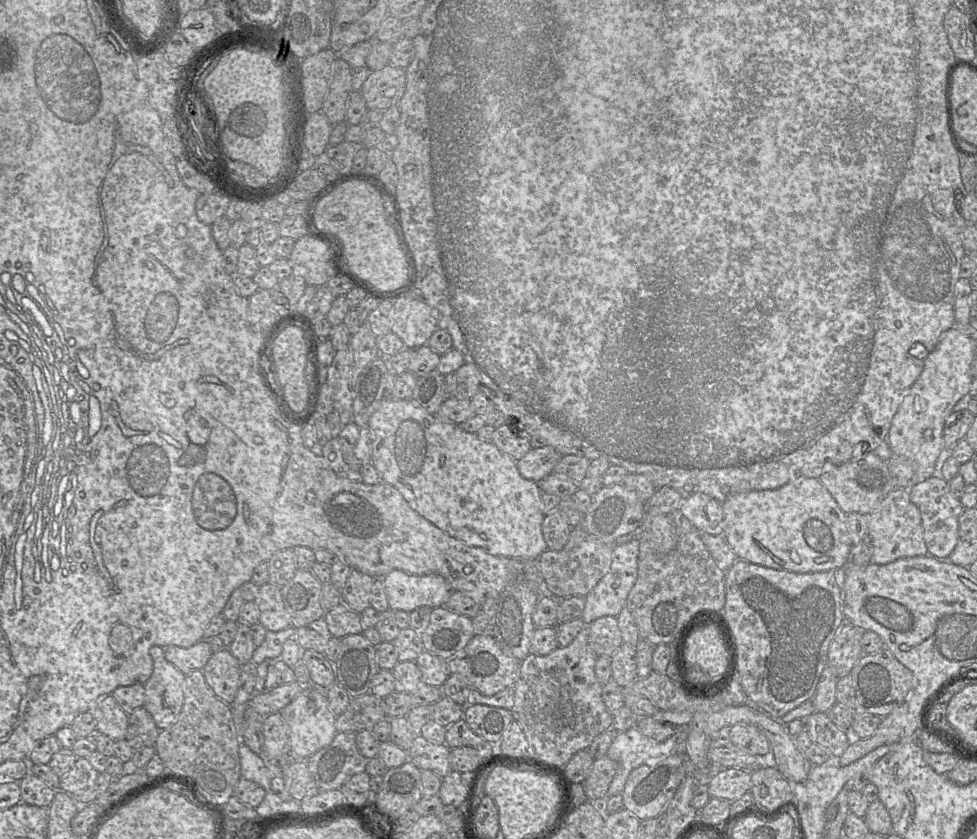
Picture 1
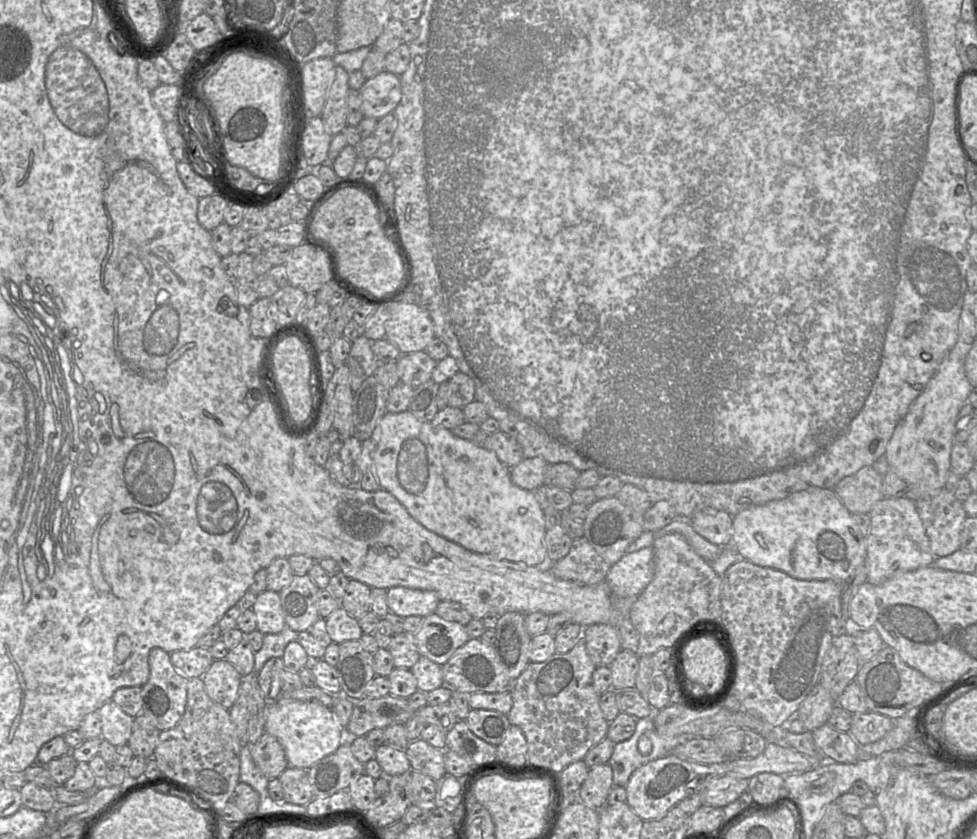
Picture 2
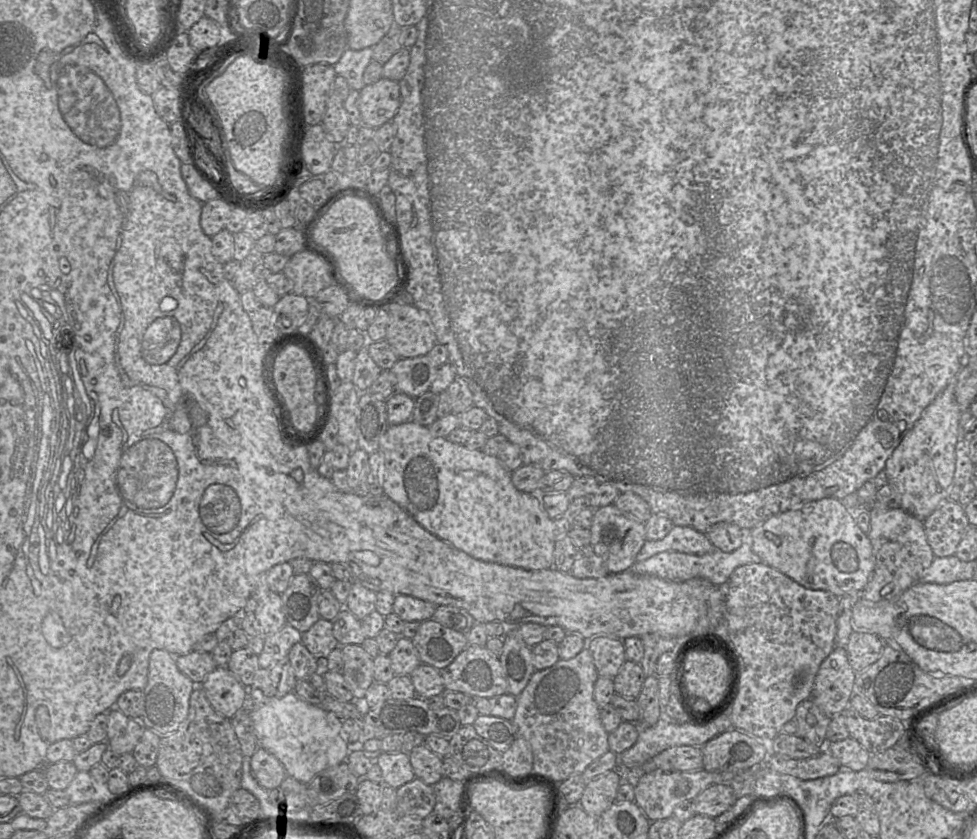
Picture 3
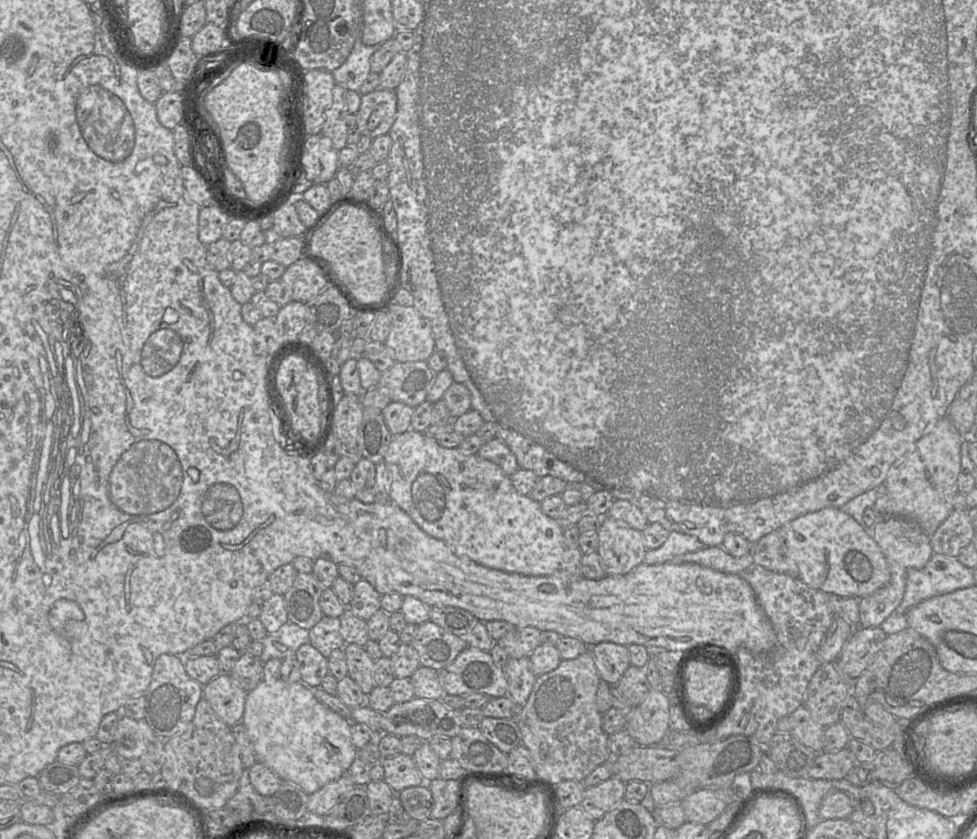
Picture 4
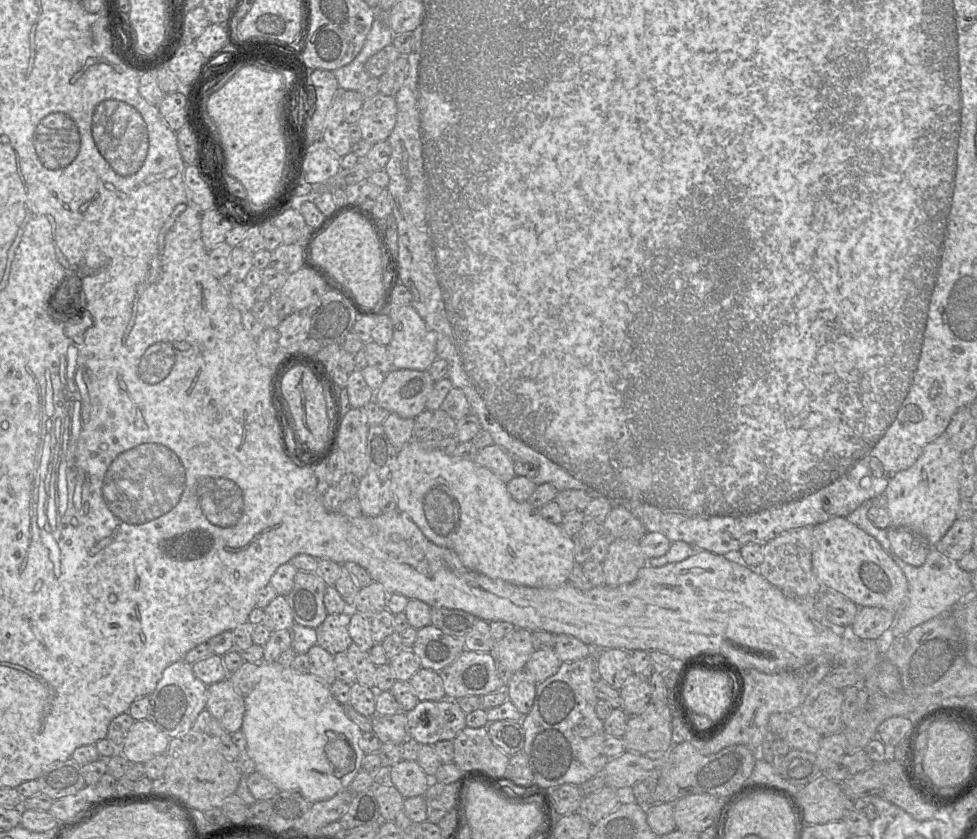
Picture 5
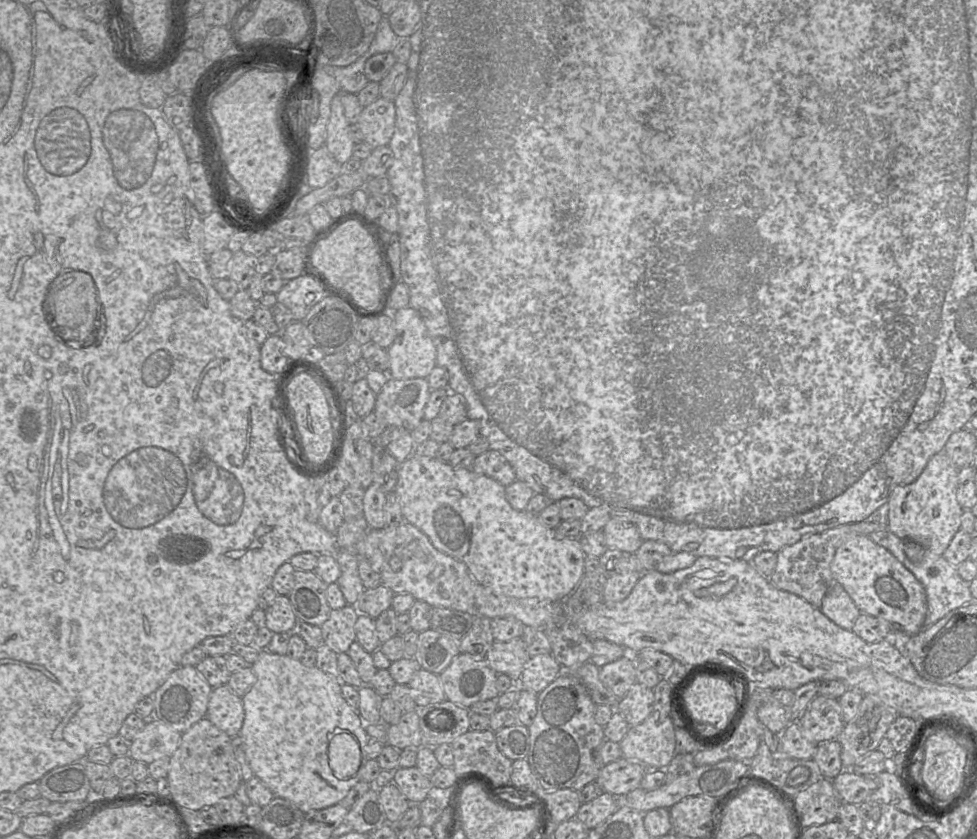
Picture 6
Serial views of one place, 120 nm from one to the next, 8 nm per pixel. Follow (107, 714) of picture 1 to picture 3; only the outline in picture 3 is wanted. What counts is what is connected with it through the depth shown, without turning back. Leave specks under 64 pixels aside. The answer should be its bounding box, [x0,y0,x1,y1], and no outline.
[107,708,145,755]

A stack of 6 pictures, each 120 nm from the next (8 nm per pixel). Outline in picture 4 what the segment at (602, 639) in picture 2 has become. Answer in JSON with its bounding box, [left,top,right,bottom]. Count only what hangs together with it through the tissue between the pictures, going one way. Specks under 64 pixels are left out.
[588,641,631,686]

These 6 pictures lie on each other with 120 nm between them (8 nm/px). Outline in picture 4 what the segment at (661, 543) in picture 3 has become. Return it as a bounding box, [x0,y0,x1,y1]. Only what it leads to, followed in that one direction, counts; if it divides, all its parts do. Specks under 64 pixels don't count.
[643,531,706,565]

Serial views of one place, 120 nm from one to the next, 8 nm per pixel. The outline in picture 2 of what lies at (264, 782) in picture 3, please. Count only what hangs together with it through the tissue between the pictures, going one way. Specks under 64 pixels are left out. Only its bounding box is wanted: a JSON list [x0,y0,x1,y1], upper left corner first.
[251,732,289,779]

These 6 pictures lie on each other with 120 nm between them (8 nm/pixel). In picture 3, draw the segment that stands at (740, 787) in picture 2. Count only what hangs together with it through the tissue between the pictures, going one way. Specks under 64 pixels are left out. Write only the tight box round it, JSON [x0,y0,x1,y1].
[692,784,736,818]

